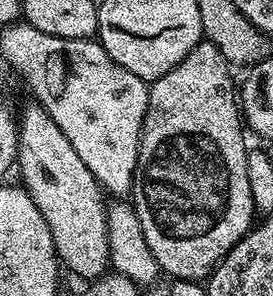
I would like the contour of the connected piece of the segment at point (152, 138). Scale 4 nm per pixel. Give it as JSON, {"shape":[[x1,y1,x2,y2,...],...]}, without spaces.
{"shape":[[202,41,193,46,191,53,187,53,187,57,183,57,183,61,179,61,179,65,175,65,175,69,163,73,163,77,149,83,149,104,141,130,141,148,137,150,131,202,139,217,139,225,143,225,143,237,147,237,147,246,150,247,151,253,155,253,155,261,160,265,162,272,166,276,173,275,169,277,174,280,204,280,255,223,255,218,253,219,253,183,249,180,249,155,245,152,245,139,241,136,243,116,239,110,239,91,235,86,235,79,233,83,229,72,231,72,231,66,223,57,223,53,219,53,219,49,215,49,215,45]]}

